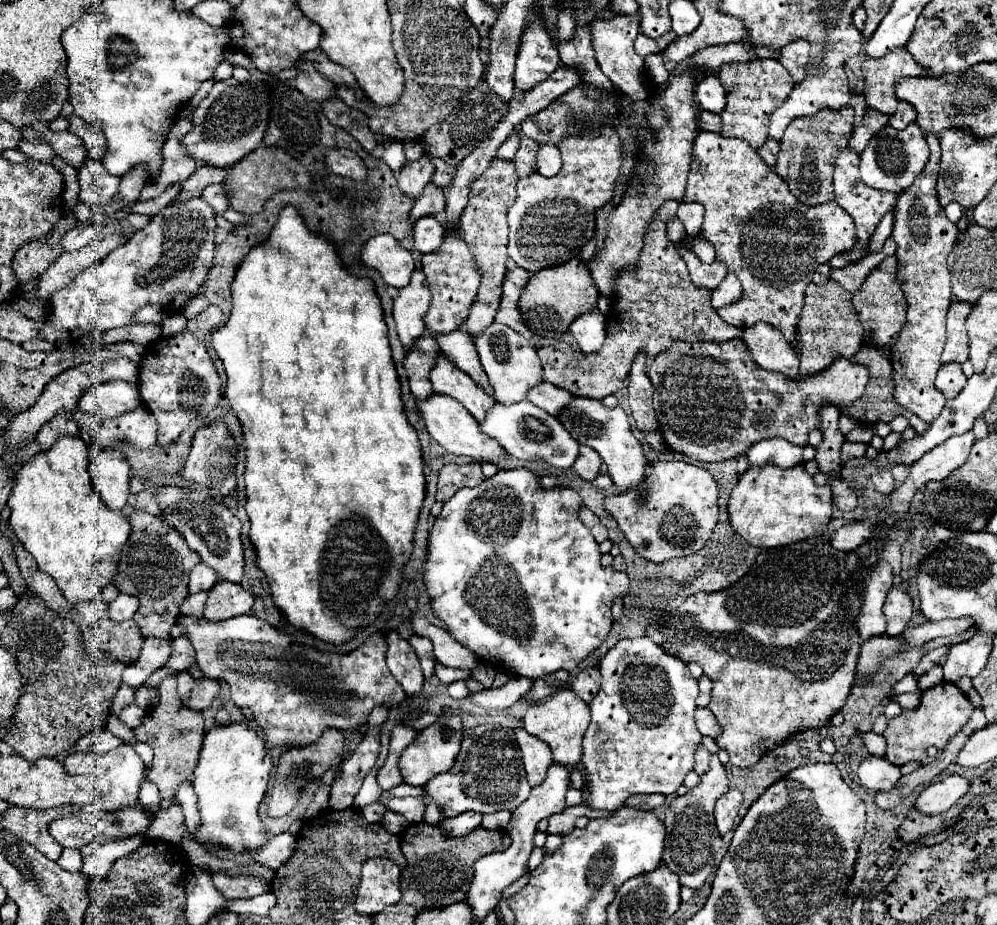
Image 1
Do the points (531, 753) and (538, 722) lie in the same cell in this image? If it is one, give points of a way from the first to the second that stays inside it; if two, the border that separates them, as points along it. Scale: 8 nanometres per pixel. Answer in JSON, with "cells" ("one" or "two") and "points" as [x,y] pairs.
{"cells":"two","points":[[523,727],[528,734],[539,738],[542,742],[545,742],[545,745],[549,746],[554,763]]}

